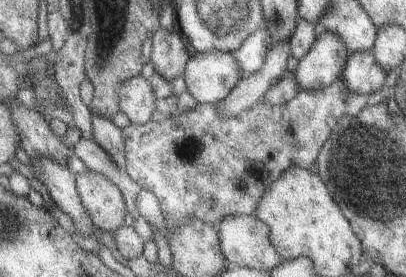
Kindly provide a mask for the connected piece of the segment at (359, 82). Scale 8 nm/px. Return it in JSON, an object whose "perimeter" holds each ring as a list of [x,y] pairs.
{"perimeter":[[[368,51],[349,55],[340,79],[350,89],[350,93],[369,95],[380,90],[386,81],[386,75],[387,72],[376,65],[376,59]]]}

